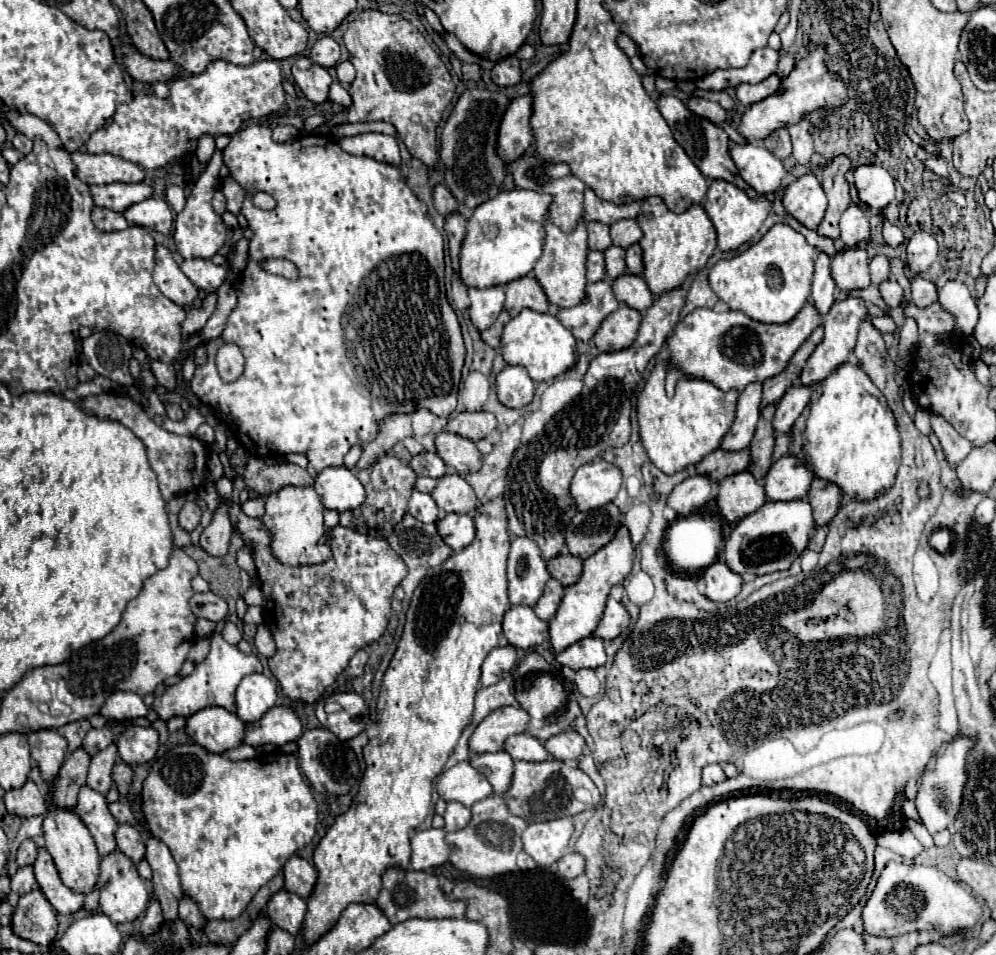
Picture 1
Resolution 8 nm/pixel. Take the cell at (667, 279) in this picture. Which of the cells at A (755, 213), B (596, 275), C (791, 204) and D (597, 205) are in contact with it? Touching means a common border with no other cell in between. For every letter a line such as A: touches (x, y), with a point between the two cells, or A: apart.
A: touches (711, 223)
B: apart
C: apart
D: touches (639, 209)

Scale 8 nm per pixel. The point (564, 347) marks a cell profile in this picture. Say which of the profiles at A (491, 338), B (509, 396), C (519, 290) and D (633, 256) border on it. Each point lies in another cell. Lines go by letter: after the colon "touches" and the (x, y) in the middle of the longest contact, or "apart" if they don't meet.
A: touches (502, 333)
B: touches (525, 369)
C: touches (531, 309)
D: apart

